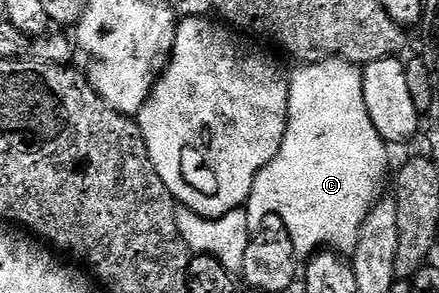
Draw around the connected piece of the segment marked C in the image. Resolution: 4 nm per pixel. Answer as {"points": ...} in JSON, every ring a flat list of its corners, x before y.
{"points":[[334,57,297,70,301,71,295,72,289,79,287,133,277,156,255,177,253,192,247,204,249,218,257,221,264,215,278,215,285,226,284,234,298,256,309,257,322,249,334,253,352,253,366,217,378,202,381,178,389,167,390,148,381,139,368,115,360,66]]}

